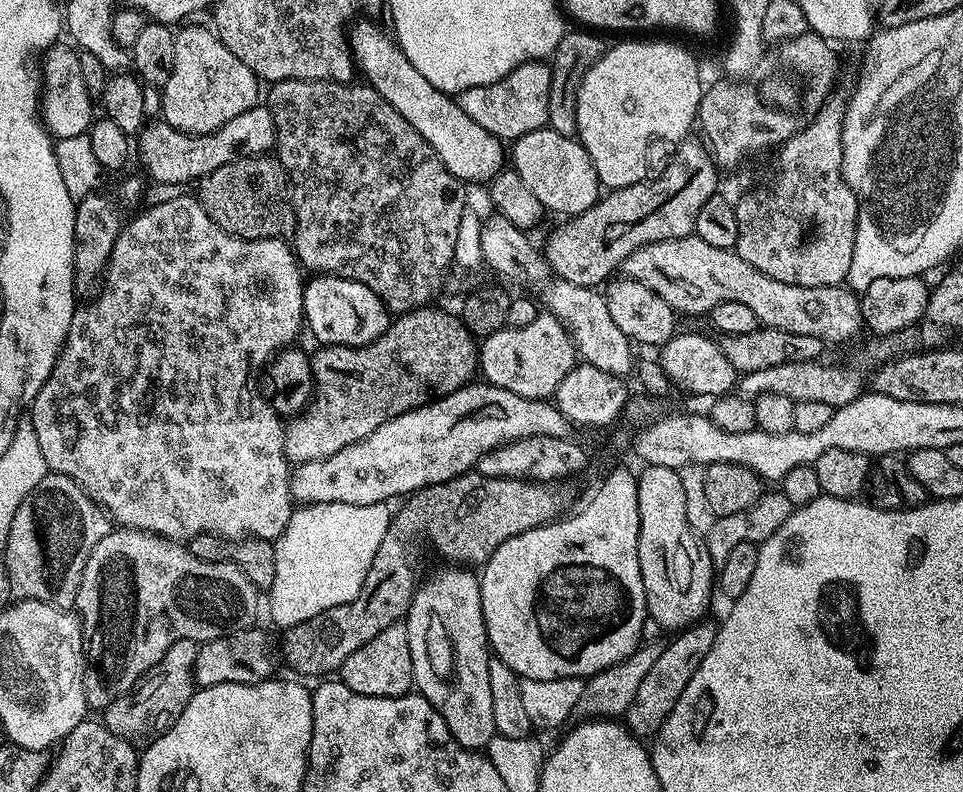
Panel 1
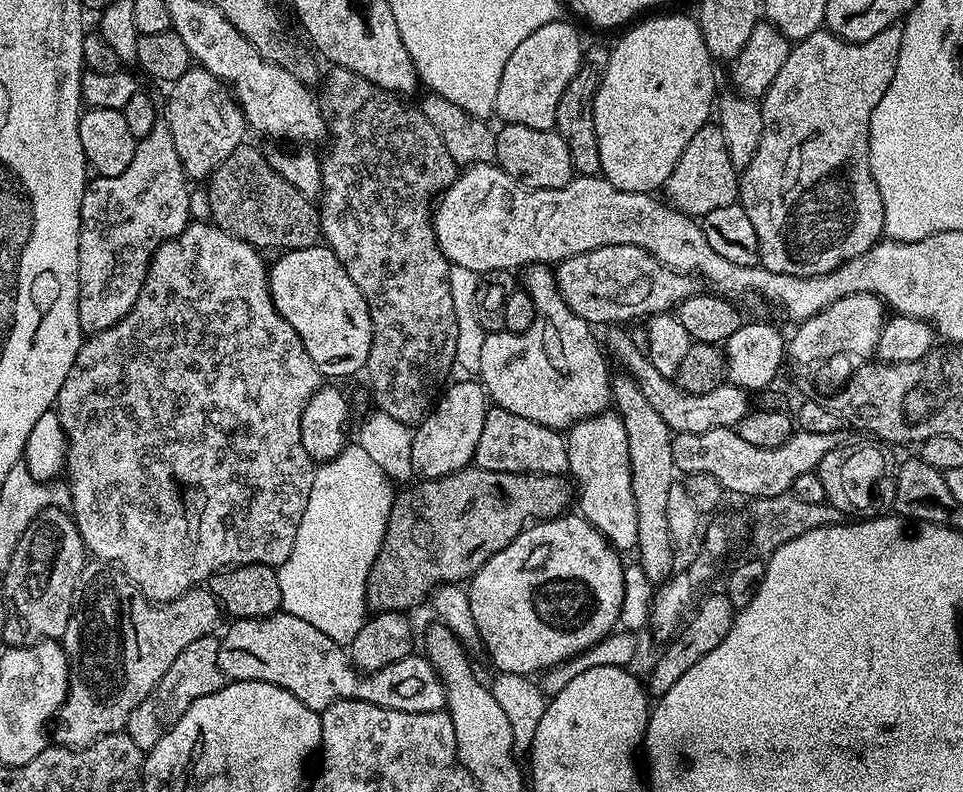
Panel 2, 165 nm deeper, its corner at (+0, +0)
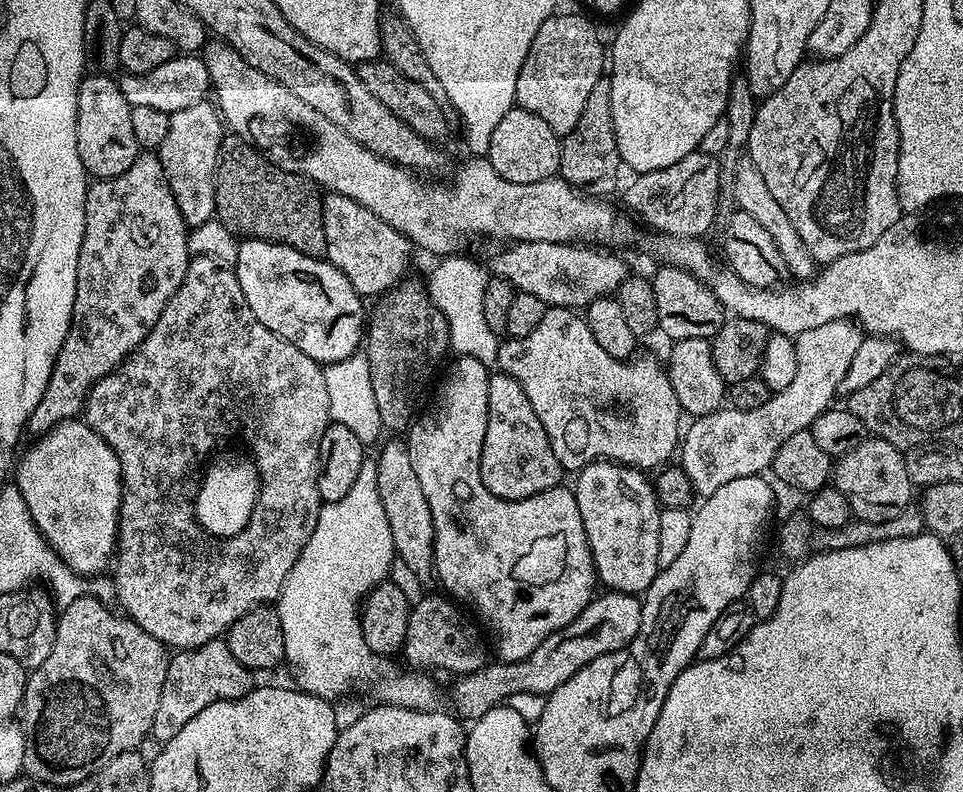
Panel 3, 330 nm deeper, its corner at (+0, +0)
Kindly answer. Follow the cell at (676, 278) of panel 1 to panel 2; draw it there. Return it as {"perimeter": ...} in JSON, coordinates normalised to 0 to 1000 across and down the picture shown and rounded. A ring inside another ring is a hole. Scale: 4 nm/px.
{"perimeter":[[[639,308],[638,311],[625,311],[621,316],[613,316],[609,321],[600,321],[599,323],[593,323],[587,328],[580,330],[575,338],[577,346],[577,360],[579,366],[584,371],[584,376],[588,381],[588,386],[592,386],[592,391],[596,391],[596,396],[600,396],[600,402],[604,402],[609,408],[616,412],[622,412],[622,409],[631,409],[630,412],[639,410],[641,407],[648,407],[644,404],[660,404],[664,399],[668,402],[676,402],[682,396],[694,396],[701,390],[703,384],[709,381],[712,376],[722,374],[725,367],[725,359],[722,352],[713,343],[702,343],[696,336],[692,336],[674,321],[671,316],[667,316],[663,311],[654,311],[653,308]]]}

